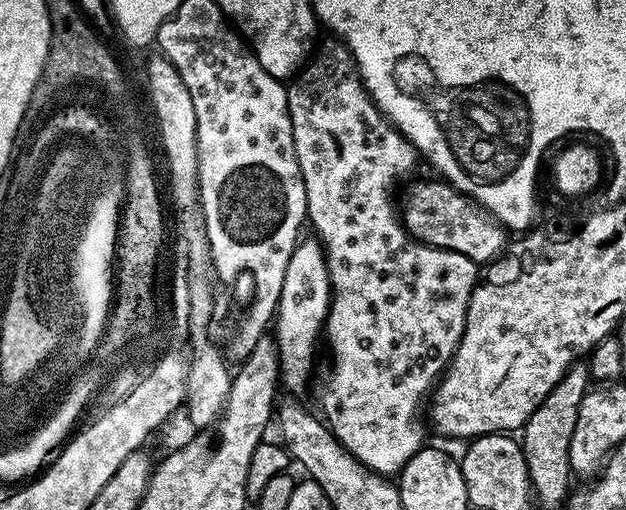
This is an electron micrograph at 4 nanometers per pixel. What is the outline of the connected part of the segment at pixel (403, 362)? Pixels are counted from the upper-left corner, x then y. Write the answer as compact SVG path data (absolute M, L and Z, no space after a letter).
M321 40L315 46L314 56L295 77L291 78L287 86L290 123L294 131L294 151L306 187L307 220L310 225L312 221L317 235L320 236L317 238L319 244L323 245L328 258L328 277L332 280L332 304L328 307L326 322L326 341L328 337L328 349L332 352L332 370L329 371L328 378L320 389L321 410L319 409L319 412L328 428L338 439L338 443L342 443L342 447L346 447L346 451L350 451L350 455L357 457L367 469L372 469L375 473L396 475L419 449L425 448L424 425L426 429L426 421L425 418L424 421L420 418L420 412L423 409L425 412L426 402L440 378L444 376L444 371L452 361L452 356L456 354L456 348L464 334L470 295L478 280L478 266L476 262L466 259L466 255L458 255L458 251L446 251L423 245L421 241L415 241L404 229L404 222L398 216L397 202L396 205L392 202L392 193L388 189L394 188L403 177L413 176L411 173L415 171L416 161L418 162L416 148L392 126L391 121L372 102L372 96L369 95L368 88L364 86L351 51L344 46L343 41L331 40L324 42Z

